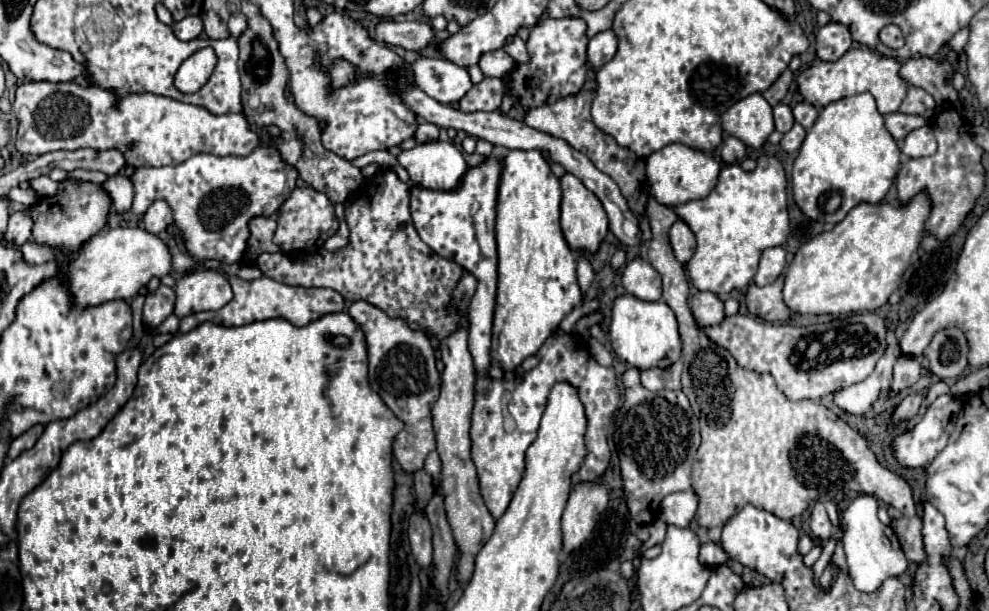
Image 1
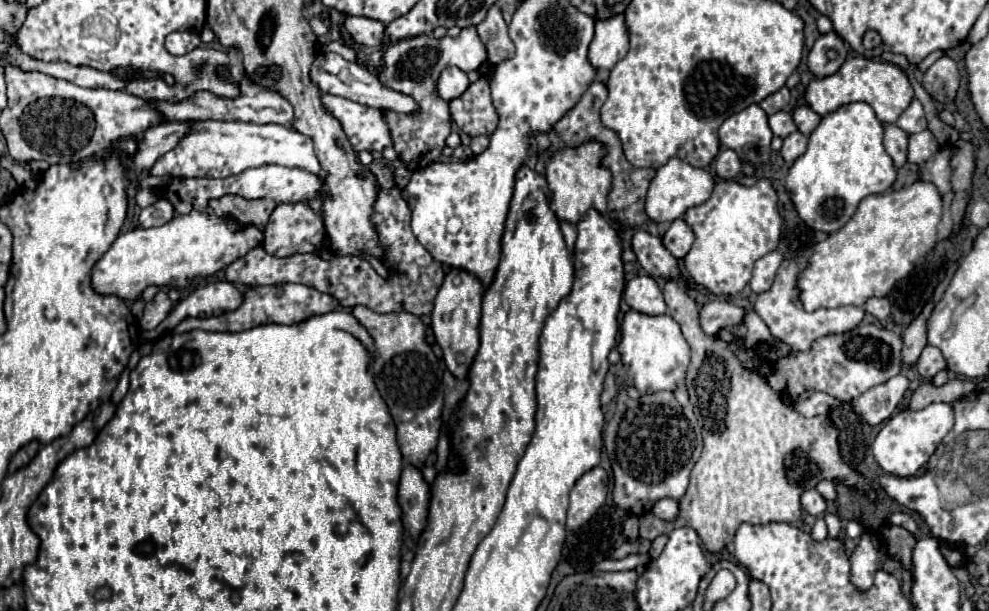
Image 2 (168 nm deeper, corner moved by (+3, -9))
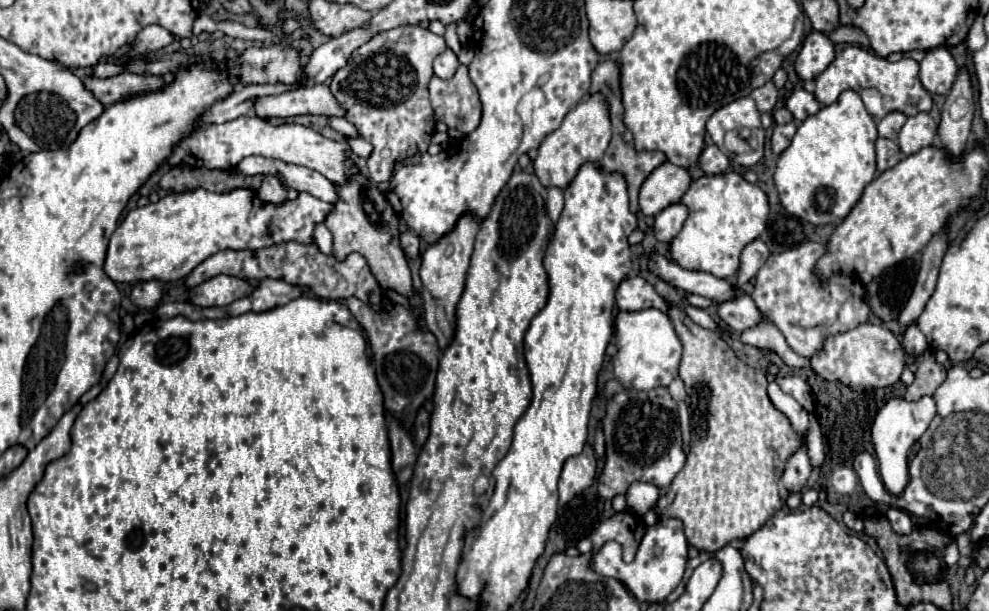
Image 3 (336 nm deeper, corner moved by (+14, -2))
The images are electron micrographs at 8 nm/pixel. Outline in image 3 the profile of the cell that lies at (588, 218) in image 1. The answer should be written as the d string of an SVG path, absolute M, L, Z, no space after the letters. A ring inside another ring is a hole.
M589 95L589 99L583 99L575 109L571 109L561 127L549 133L543 143L539 145L539 155L533 161L535 175L539 177L543 187L559 187L567 189L569 181L577 175L577 169L585 163L593 163L599 167L601 157L605 155L605 149L611 139L611 121L607 113L607 105L601 95Z

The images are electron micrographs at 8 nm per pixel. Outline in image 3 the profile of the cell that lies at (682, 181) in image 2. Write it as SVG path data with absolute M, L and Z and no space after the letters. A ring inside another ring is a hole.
M669 161L661 163L641 185L638 198L641 213L653 217L661 213L665 207L679 203L689 185L691 175L687 169L677 167Z

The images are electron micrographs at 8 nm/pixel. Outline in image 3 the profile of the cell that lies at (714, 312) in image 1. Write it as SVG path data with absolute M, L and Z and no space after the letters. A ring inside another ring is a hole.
M741 295L729 301L723 301L717 305L717 315L733 329L733 331L745 331L753 325L757 325L763 315L759 313L755 301L749 295Z

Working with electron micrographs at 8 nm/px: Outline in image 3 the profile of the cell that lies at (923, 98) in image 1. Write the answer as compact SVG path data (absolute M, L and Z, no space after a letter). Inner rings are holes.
M891 111L887 113L883 119L877 121L877 131L881 137L887 137L887 139L897 139L903 123L907 121L907 115L901 113L901 111Z

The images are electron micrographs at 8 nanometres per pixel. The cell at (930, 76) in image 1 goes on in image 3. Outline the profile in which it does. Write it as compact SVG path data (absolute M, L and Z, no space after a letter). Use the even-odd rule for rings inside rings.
M945 47L931 49L919 63L919 79L929 93L947 95L957 77L957 65L953 67L953 57ZM955 73L955 75L953 75Z

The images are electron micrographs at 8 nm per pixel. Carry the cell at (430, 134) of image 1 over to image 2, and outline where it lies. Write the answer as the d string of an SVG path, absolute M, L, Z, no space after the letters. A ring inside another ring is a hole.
M468 26L460 32L460 36L450 38L434 38L434 36L414 36L408 40L398 40L396 44L390 44L386 52L382 54L382 66L384 70L378 74L382 86L406 94L414 98L418 104L418 110L414 114L400 114L394 110L382 110L384 120L388 124L390 136L392 136L392 148L398 154L398 162L406 170L420 170L428 164L434 164L442 158L442 150L446 146L446 138L452 132L448 102L442 100L436 92L438 76L448 66L458 66L460 70L472 72L482 66L486 60L486 48L482 40L478 38L478 32L474 26Z

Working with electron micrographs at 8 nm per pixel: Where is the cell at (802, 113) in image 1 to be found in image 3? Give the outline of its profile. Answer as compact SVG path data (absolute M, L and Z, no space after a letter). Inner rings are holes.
M799 89L799 91L793 91L793 95L787 99L785 107L793 113L795 123L801 123L809 115L815 115L819 111L819 101L815 99L813 93L809 93L805 89Z

